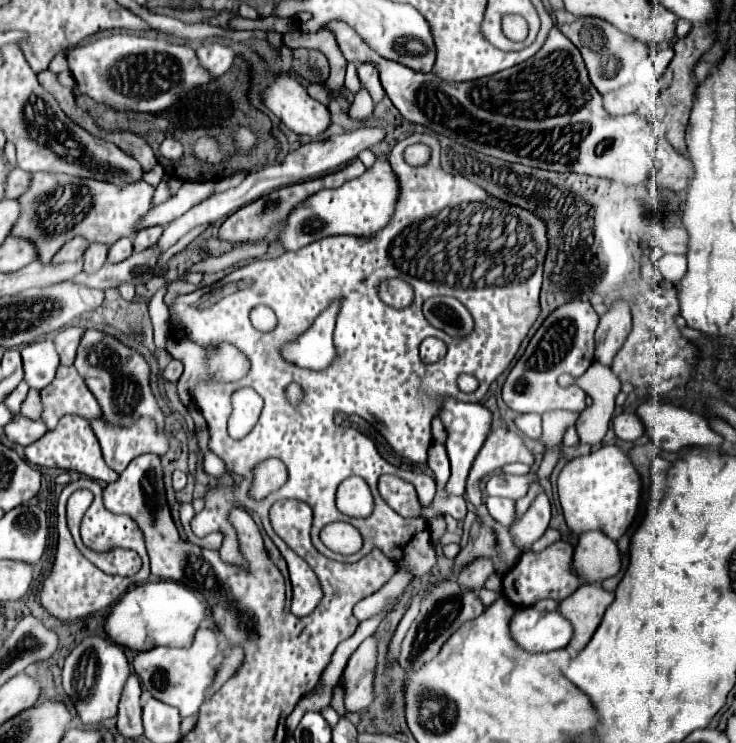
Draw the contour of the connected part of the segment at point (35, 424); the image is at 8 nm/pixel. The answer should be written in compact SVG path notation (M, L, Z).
M15 416L9 424L3 426L3 430L11 442L21 446L29 446L31 442L39 440L47 432L41 420L29 420L25 416Z

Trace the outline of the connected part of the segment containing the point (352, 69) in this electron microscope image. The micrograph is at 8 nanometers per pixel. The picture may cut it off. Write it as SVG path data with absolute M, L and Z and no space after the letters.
M347 64L347 76L345 76L345 88L351 94L357 94L361 90L361 82L357 78L357 66L355 64Z

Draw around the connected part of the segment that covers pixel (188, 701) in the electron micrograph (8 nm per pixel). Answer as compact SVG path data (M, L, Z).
M201 626L189 648L153 648L147 652L139 652L133 660L135 674L141 684L151 692L153 698L179 708L181 716L191 716L205 702L205 688L211 684L215 676L215 666L211 660L217 656L217 634L215 630Z

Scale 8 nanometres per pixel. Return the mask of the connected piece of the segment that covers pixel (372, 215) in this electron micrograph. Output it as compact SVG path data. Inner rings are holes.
M381 154L363 176L345 182L341 188L321 190L307 198L307 202L301 202L291 212L291 218L283 222L283 230L279 230L279 238L275 238L275 242L279 242L285 250L299 250L309 242L337 234L373 236L393 216L397 194L399 184L395 180L395 174L391 172L387 158Z

